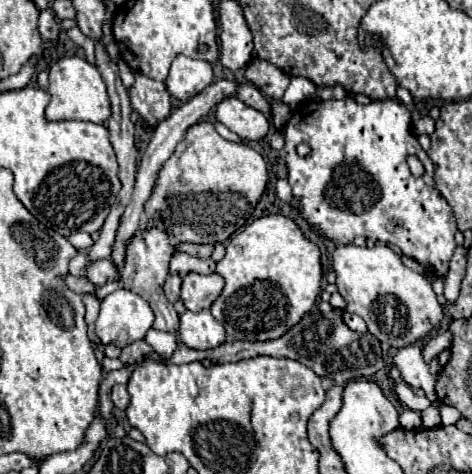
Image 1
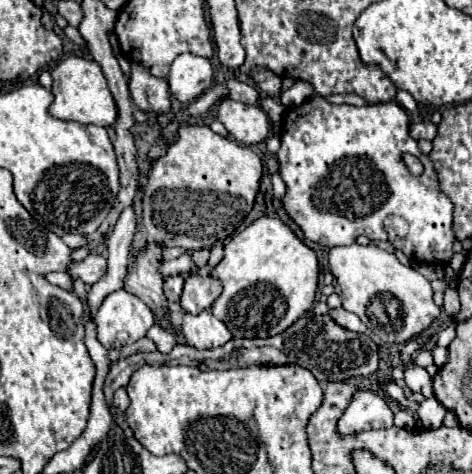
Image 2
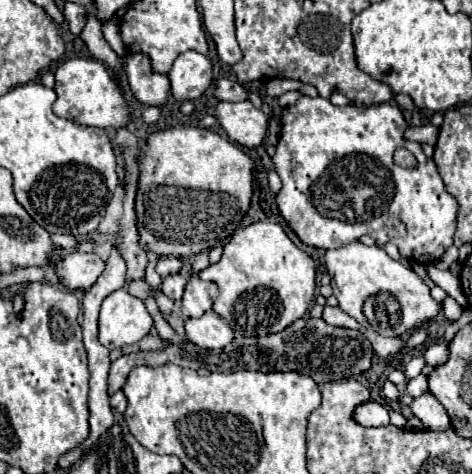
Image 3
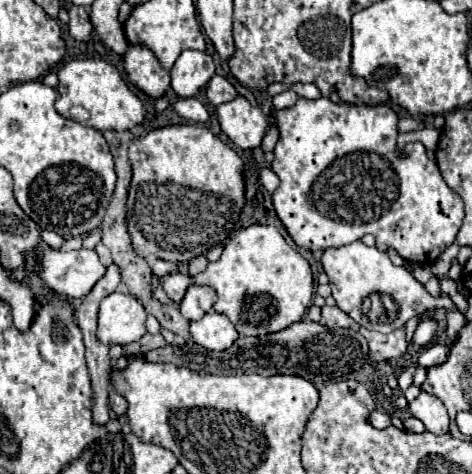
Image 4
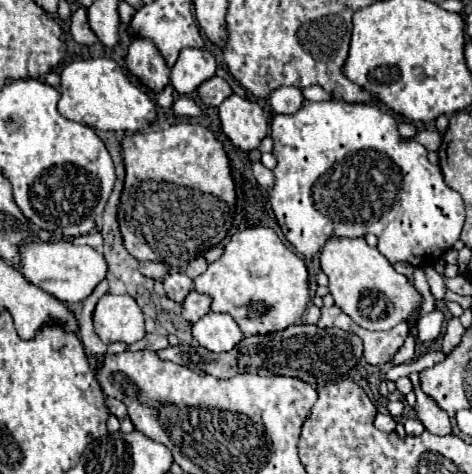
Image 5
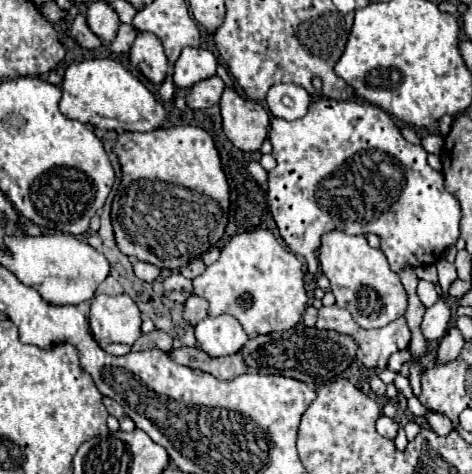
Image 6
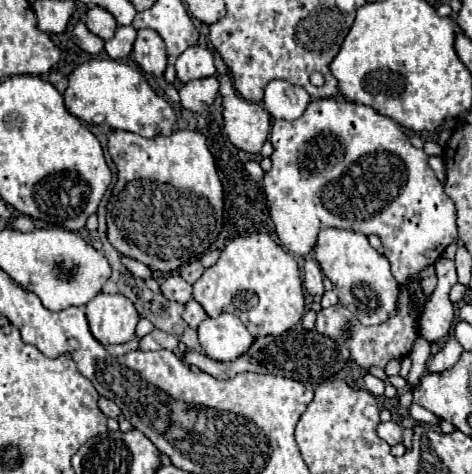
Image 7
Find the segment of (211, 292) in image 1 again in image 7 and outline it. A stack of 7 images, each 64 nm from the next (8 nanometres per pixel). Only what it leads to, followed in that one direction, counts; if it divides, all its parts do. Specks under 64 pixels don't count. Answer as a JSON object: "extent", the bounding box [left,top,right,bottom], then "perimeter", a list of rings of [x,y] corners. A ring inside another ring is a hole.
{"extent":[182,300,206,328],"perimeter":[[[190,300],[190,302],[186,302],[186,310],[184,310],[184,314],[182,314],[182,318],[192,326],[192,328],[198,328],[198,324],[202,322],[202,320],[206,320],[206,312],[204,312],[204,308],[202,308],[202,304],[198,304],[196,300]]]}

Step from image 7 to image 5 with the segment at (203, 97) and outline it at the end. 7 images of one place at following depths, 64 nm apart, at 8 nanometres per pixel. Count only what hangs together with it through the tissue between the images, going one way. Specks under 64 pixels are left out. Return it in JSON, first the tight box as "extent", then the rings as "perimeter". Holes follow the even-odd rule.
{"extent":[198,76,232,106],"perimeter":[[[214,76],[210,80],[206,80],[200,88],[198,88],[198,98],[206,104],[206,106],[220,106],[222,100],[226,100],[232,94],[232,88],[228,86],[228,82],[220,76]]]}

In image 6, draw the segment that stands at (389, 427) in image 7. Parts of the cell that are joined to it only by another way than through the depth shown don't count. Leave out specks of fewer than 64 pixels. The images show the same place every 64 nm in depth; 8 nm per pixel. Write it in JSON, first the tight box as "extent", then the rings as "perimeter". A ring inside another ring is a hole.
{"extent":[376,416,398,436],"perimeter":[[[380,416],[376,422],[376,428],[380,434],[388,434],[388,436],[396,436],[396,432],[398,432],[398,424],[388,416]]]}

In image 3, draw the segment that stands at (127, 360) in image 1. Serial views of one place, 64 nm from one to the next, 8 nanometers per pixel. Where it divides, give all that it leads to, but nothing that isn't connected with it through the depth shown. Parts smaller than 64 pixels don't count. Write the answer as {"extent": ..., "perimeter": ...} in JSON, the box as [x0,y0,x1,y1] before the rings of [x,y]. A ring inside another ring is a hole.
{"extent":[122,336,162,354],"perimeter":[[[144,336],[140,342],[130,344],[130,346],[122,346],[122,354],[130,354],[130,352],[140,352],[140,350],[160,350],[162,348],[162,340],[158,336]]]}

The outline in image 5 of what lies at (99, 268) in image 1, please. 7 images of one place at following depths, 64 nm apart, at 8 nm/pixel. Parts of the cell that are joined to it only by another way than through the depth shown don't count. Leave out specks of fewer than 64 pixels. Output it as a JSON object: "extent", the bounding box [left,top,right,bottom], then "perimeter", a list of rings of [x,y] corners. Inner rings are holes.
{"extent":[20,242,108,304],"perimeter":[[[28,242],[20,246],[20,270],[24,278],[38,288],[46,290],[54,298],[68,302],[68,304],[78,304],[84,298],[92,294],[98,282],[104,280],[108,266],[106,260],[100,252],[96,252],[92,246],[74,246],[70,242]]]}

